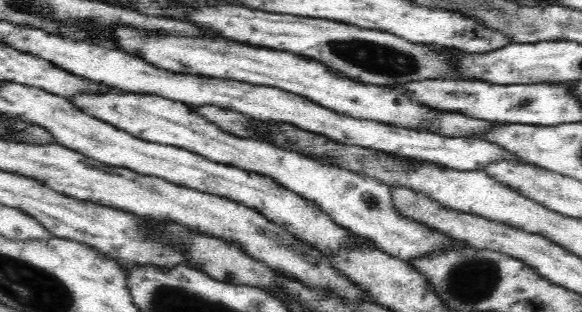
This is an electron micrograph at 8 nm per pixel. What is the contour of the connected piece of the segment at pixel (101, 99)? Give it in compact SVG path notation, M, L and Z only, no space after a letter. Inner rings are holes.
M124 92L103 95L82 93L70 99L76 109L79 108L85 114L124 130L140 140L185 148L216 163L269 176L284 188L314 202L338 226L369 239L377 249L398 260L410 263L414 259L437 255L448 249L468 247L466 242L428 228L413 218L399 215L388 185L320 162L296 151L289 151L256 139L238 138L208 122L194 107L187 104L177 103L158 95Z

